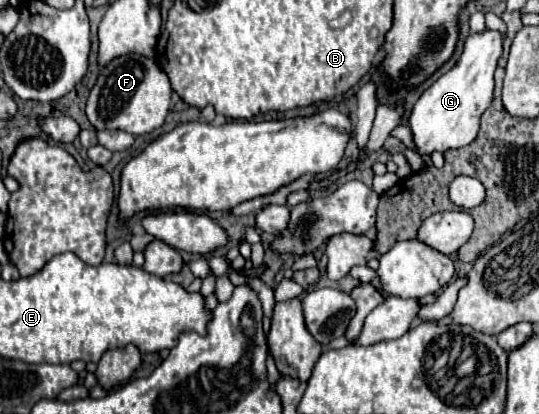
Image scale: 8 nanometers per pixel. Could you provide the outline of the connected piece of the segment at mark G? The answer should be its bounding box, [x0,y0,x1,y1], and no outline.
[410,29,504,153]

